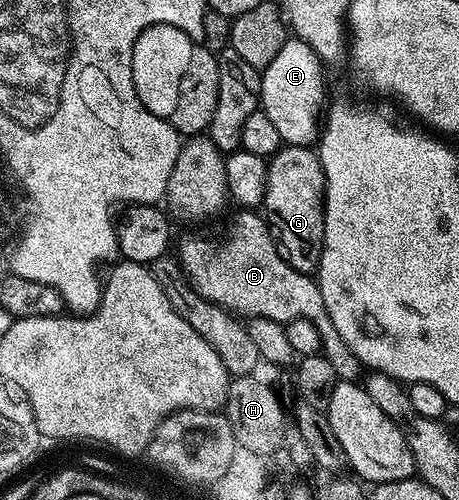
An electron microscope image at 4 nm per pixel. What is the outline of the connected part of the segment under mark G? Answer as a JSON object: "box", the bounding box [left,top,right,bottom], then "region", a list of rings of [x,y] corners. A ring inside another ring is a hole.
{"box":[261,146,325,275],"region":[[[280,146],[267,162],[267,183],[261,210],[283,259],[302,274],[314,275],[319,269],[325,232],[324,197],[325,176],[318,153],[309,146]]]}

